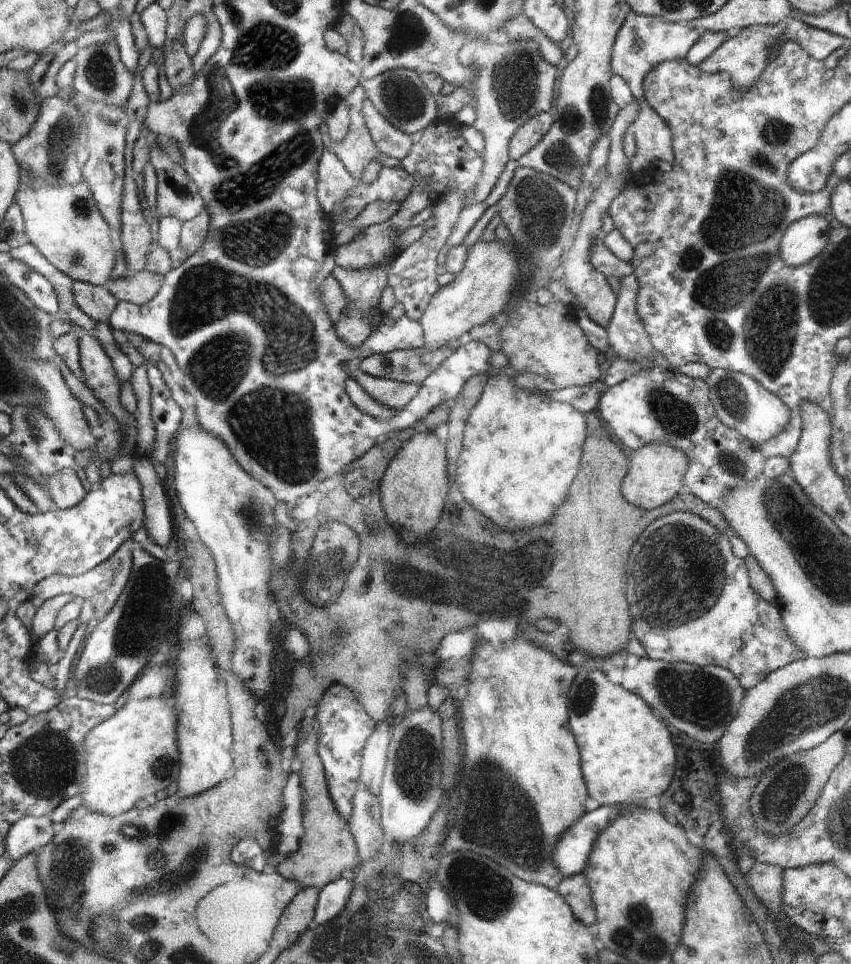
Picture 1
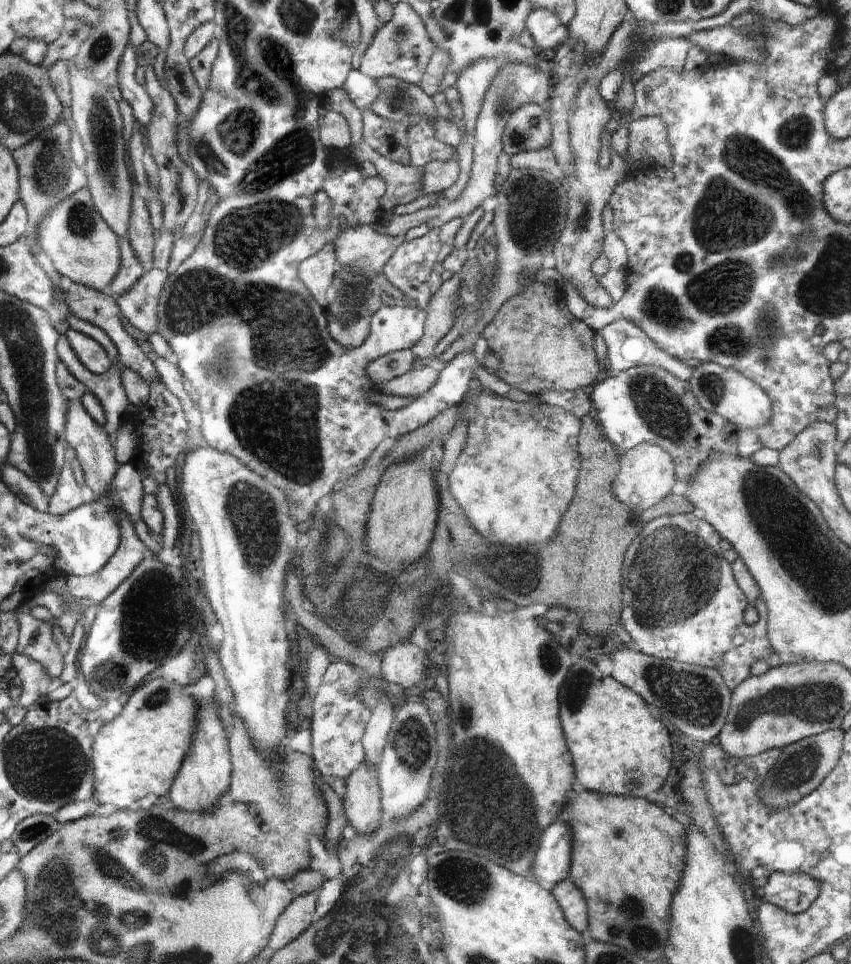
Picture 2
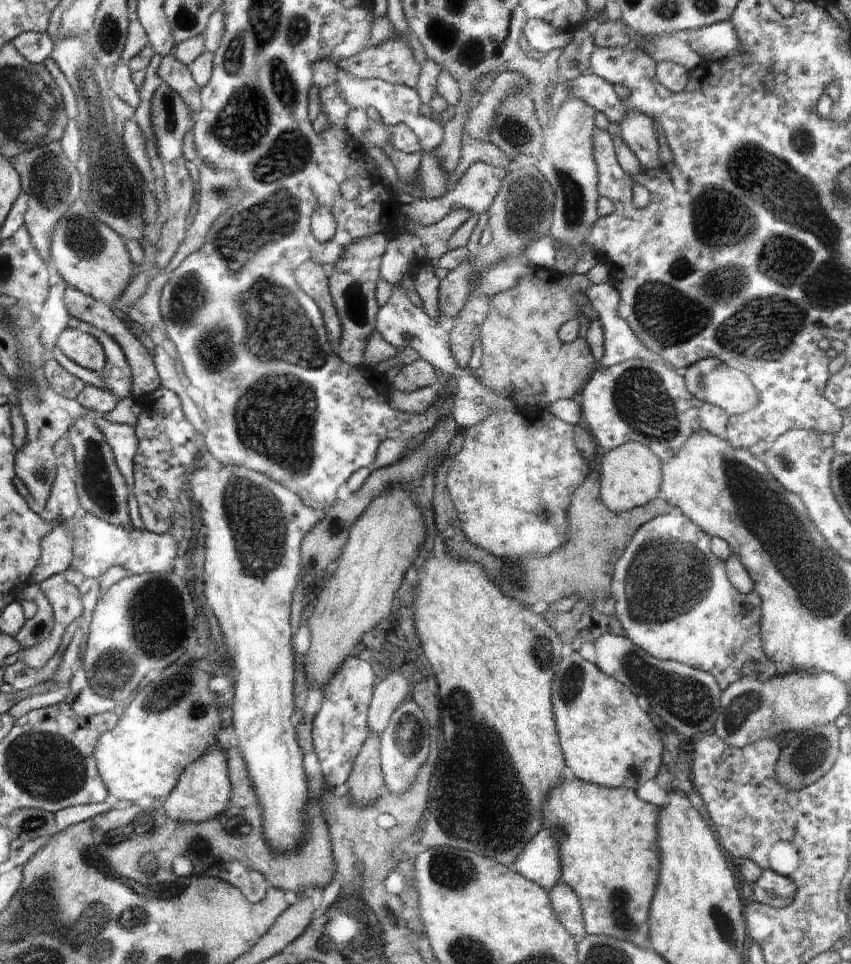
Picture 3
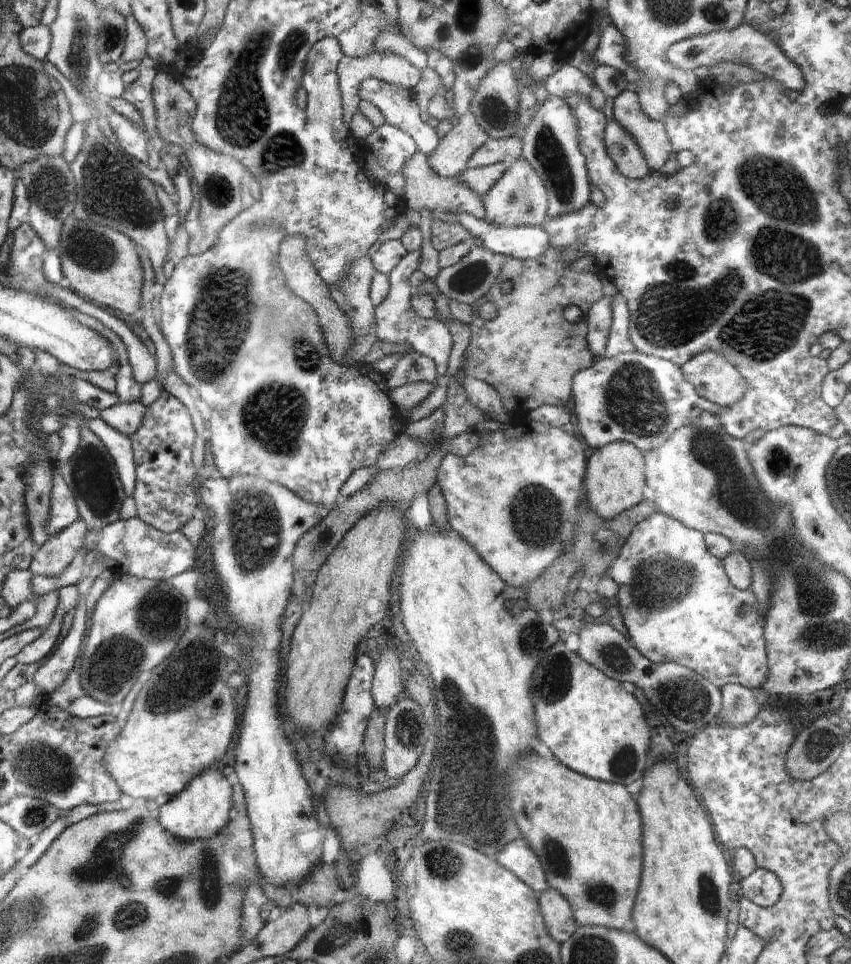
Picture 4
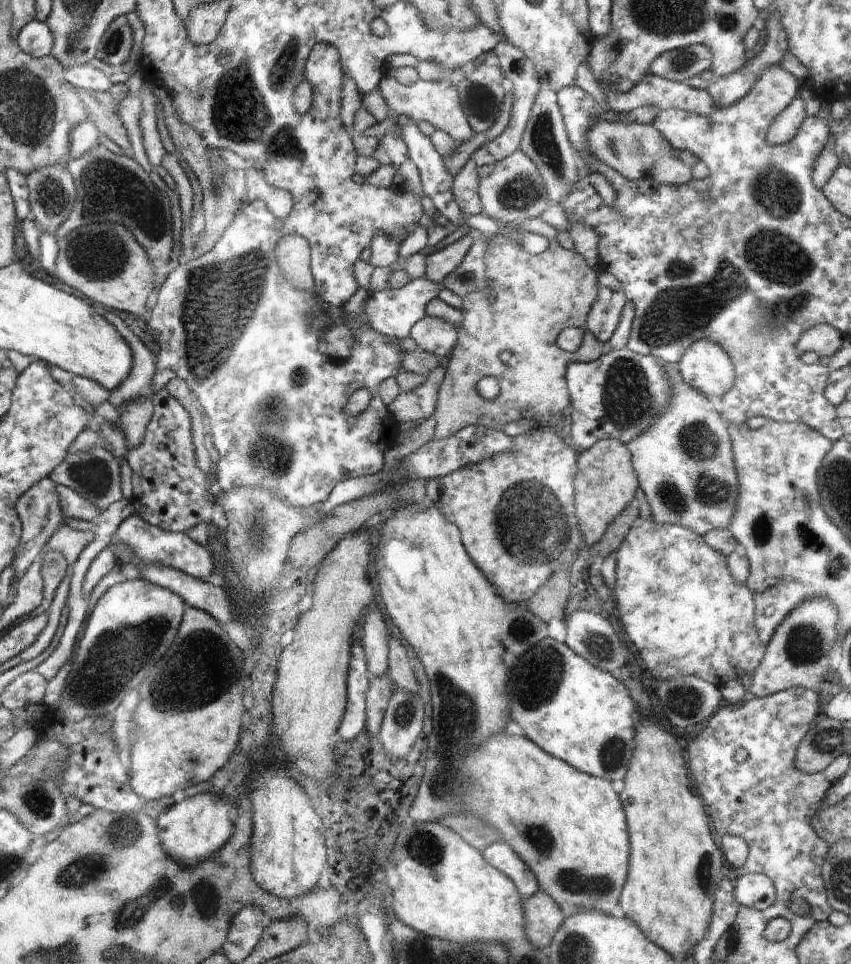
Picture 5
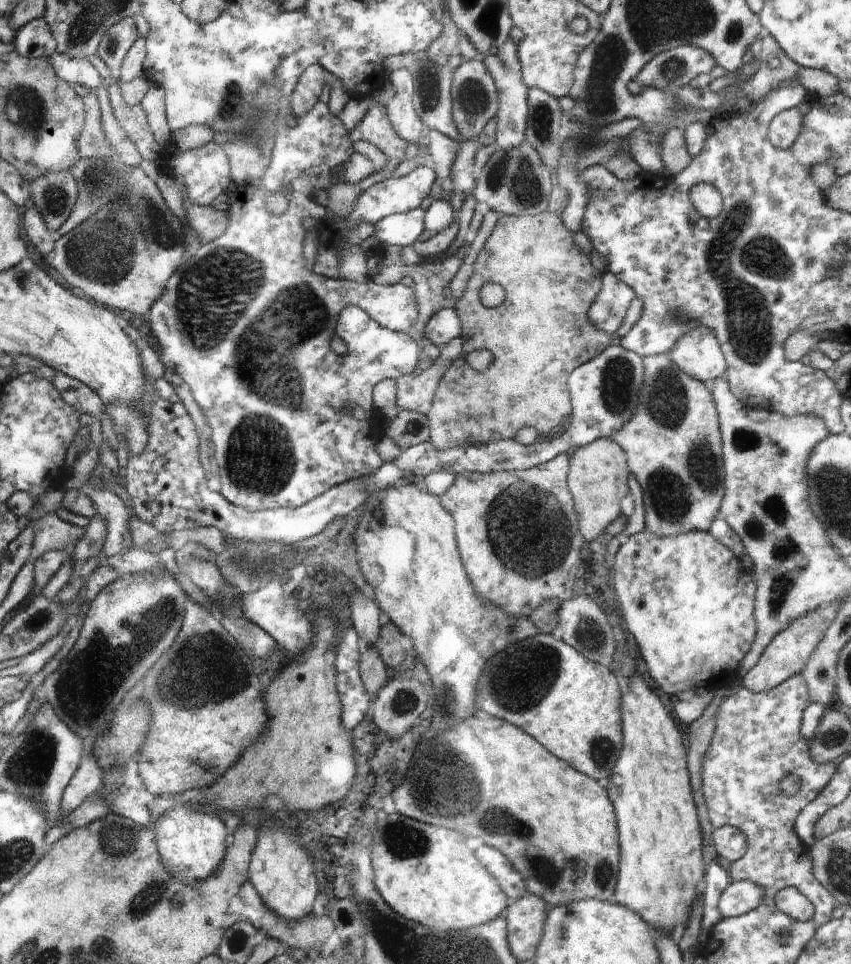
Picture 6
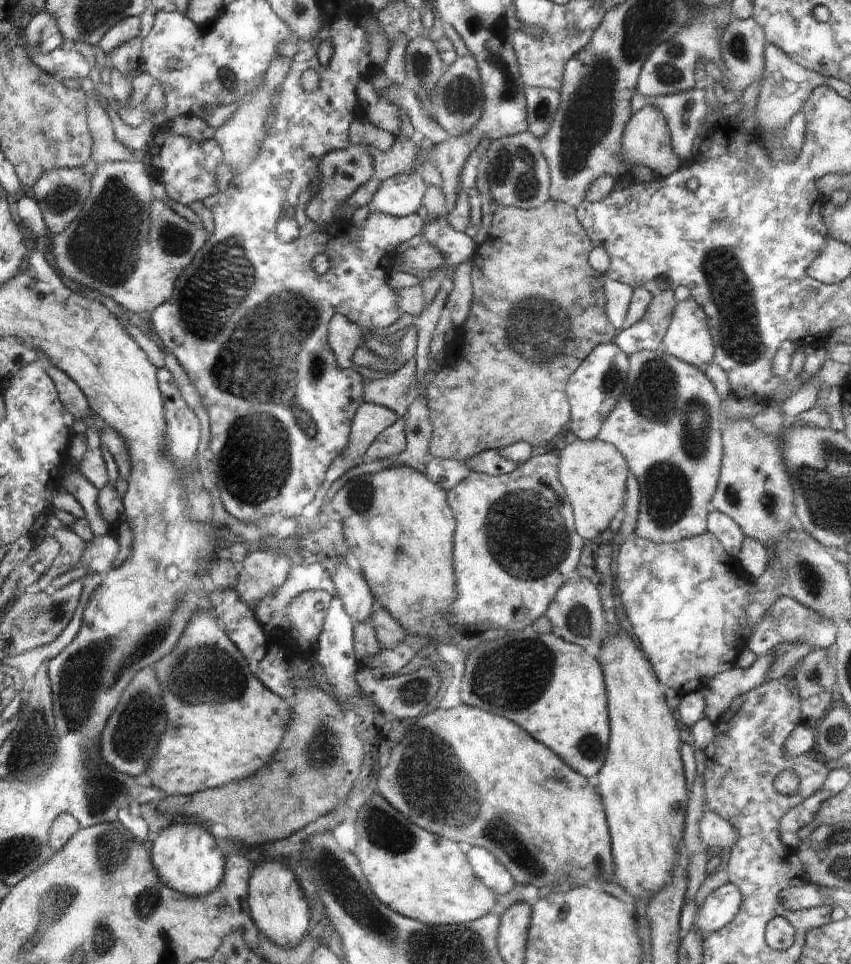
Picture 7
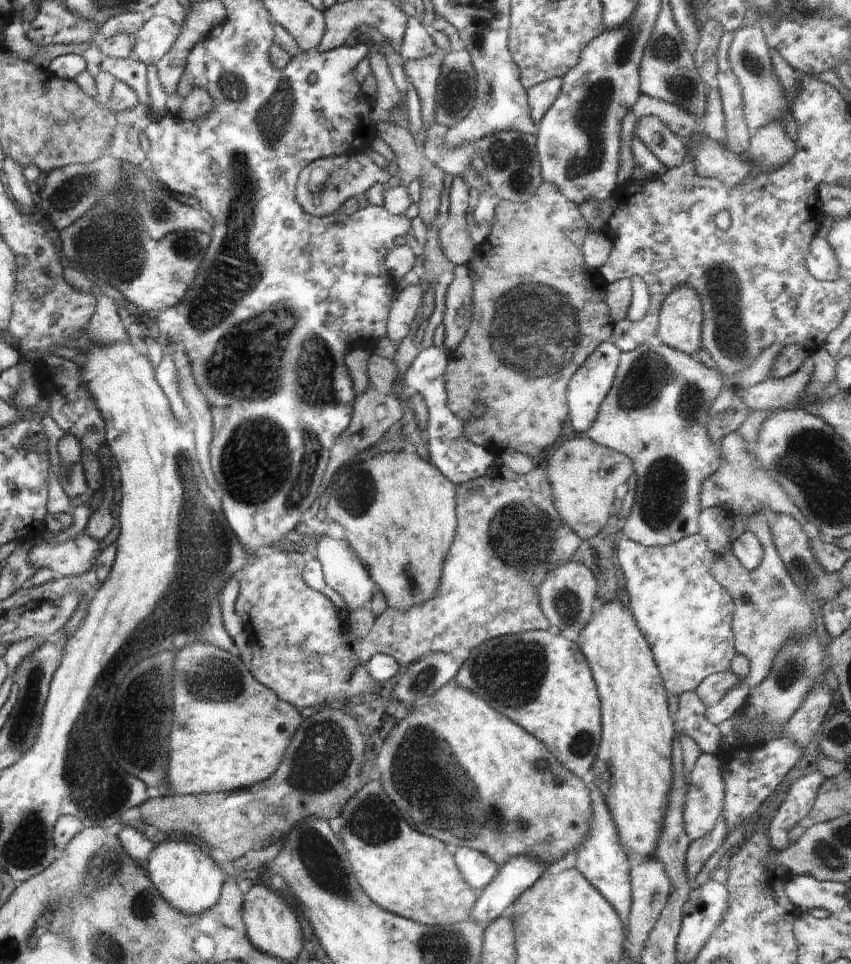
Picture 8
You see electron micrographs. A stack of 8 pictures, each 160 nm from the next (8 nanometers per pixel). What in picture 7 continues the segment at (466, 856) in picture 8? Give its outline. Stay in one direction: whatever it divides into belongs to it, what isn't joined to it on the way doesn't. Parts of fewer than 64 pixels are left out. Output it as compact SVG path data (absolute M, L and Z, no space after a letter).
M472 847L465 854L473 873L497 896L506 896L517 886L506 867L489 851Z

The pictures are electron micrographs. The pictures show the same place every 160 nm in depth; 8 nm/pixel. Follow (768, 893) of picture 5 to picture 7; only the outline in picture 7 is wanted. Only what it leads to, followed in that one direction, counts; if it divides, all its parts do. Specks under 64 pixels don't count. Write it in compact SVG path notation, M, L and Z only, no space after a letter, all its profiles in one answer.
M734 883L720 886L706 898L702 910L695 914L694 925L706 936L726 926L742 906L743 894Z

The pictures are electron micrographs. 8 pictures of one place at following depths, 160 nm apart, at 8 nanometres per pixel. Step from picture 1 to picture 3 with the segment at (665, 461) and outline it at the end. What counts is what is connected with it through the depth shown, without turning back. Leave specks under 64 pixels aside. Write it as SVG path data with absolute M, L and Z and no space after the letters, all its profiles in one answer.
M626 442L613 450L604 452L598 482L600 485L600 500L610 511L620 512L633 510L651 502L660 495L660 460L650 448L636 442Z

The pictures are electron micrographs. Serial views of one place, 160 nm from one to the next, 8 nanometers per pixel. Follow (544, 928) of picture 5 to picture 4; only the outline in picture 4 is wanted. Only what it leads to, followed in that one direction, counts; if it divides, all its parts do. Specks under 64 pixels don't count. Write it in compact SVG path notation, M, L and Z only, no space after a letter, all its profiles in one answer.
M550 886L539 893L537 899L549 935L563 943L578 926L570 903Z

